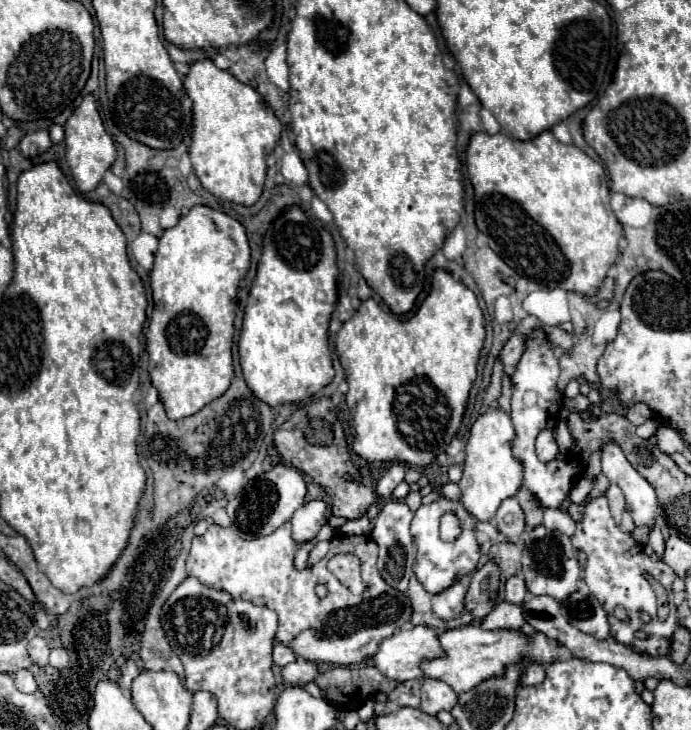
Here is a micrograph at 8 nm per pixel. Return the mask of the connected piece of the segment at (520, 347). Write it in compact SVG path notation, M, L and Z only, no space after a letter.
M513 334L513 336L507 340L505 348L501 350L501 362L505 362L505 372L513 374L513 370L515 370L517 362L521 360L523 352L525 352L525 336Z

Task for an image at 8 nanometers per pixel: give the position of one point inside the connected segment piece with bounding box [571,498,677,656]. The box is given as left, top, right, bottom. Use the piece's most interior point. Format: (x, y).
(618, 573)

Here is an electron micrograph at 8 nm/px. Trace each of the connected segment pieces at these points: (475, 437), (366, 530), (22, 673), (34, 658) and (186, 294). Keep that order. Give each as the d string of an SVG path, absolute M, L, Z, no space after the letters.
M489 408L471 426L465 470L459 480L459 488L461 488L461 504L471 516L475 516L481 522L493 520L499 504L505 498L515 496L517 490L523 486L523 464L513 454L513 440L515 440L513 424L501 408Z
M363 515L356 520L348 520L343 526L340 527L340 535L363 535L367 536L371 532L371 521L367 515Z
M19 670L19 672L15 672L15 684L17 684L17 688L19 688L21 692L25 692L25 694L31 694L31 692L37 690L35 678L33 678L33 674L31 674L29 670Z
M35 636L29 646L29 656L31 656L31 662L37 666L37 668L45 668L47 666L47 660L49 660L49 644L45 642L45 638L41 636Z
M193 206L189 214L181 216L177 226L165 230L165 234L159 238L159 250L155 254L155 266L151 270L155 308L145 338L149 352L149 376L171 420L181 420L197 414L203 406L225 394L229 388L233 378L233 298L237 296L239 282L245 278L249 264L251 250L245 228L227 214L207 206Z

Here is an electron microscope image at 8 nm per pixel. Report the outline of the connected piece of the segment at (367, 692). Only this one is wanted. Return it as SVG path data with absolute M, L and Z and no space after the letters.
M333 666L321 672L315 680L323 700L343 710L357 710L369 696L377 692L391 692L399 682L385 678L375 666Z

